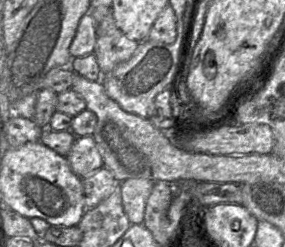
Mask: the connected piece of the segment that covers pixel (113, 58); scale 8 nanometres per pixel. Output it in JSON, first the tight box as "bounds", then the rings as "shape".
{"bounds":[93,31,138,73],"shape":[[[120,31],[113,35],[97,37],[93,53],[97,58],[101,73],[108,73],[119,63],[130,59],[138,44]]]}

